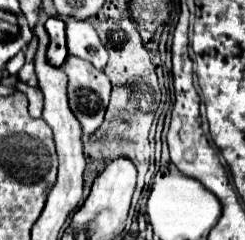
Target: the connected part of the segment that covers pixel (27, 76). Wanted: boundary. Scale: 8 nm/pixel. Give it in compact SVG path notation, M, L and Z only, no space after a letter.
M33 37L31 45L27 47L27 63L23 65L23 69L17 73L17 77L27 83L27 85L37 85L37 79L35 79L35 71L33 71L33 55L35 55L35 47L37 47L37 39Z

